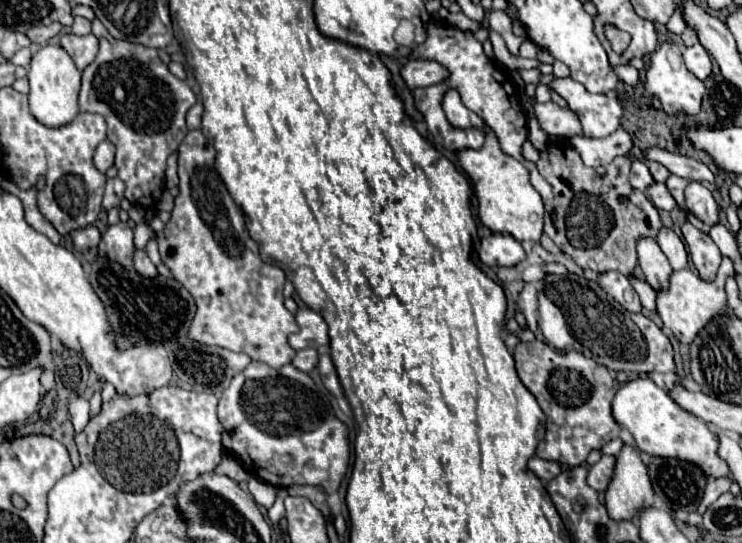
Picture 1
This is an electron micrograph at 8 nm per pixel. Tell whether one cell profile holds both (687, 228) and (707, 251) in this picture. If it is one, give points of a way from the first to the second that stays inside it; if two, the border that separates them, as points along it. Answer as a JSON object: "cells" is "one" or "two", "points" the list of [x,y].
{"cells":"one","points":[[701,247]]}

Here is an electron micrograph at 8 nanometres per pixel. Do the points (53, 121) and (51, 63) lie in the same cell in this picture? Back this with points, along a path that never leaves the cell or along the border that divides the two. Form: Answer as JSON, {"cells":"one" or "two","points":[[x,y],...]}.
{"cells":"one","points":[[51,107]]}

